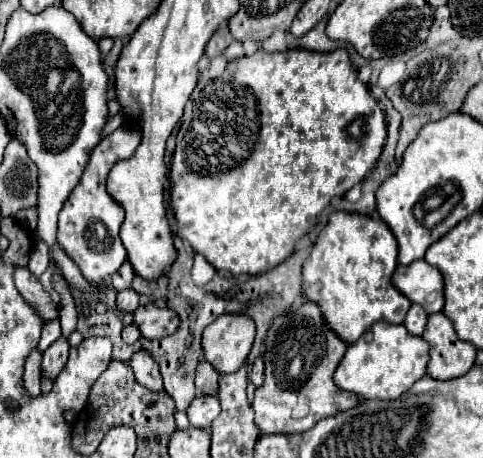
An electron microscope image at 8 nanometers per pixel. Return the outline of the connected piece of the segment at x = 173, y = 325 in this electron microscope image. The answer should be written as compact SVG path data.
M147 304L135 310L135 326L139 326L143 338L149 338L149 340L159 340L175 334L179 328L179 322L181 322L179 316L167 306Z

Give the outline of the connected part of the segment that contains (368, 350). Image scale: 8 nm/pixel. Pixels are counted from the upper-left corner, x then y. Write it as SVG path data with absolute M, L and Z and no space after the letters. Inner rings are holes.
M377 322L365 330L357 342L349 344L333 380L339 388L355 392L361 398L395 400L427 374L427 364L429 344L423 340L423 336L411 334L403 324Z

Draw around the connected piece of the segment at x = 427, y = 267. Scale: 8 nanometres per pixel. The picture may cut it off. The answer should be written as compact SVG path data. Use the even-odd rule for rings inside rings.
M425 260L411 262L409 266L397 266L393 274L393 286L403 292L411 302L421 304L429 314L441 312L445 306L445 284L437 266Z

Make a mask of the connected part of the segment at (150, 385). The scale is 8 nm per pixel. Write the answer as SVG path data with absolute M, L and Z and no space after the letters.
M139 350L133 354L129 366L135 372L135 378L141 386L145 386L151 392L163 392L163 380L157 362L151 358L151 354Z

